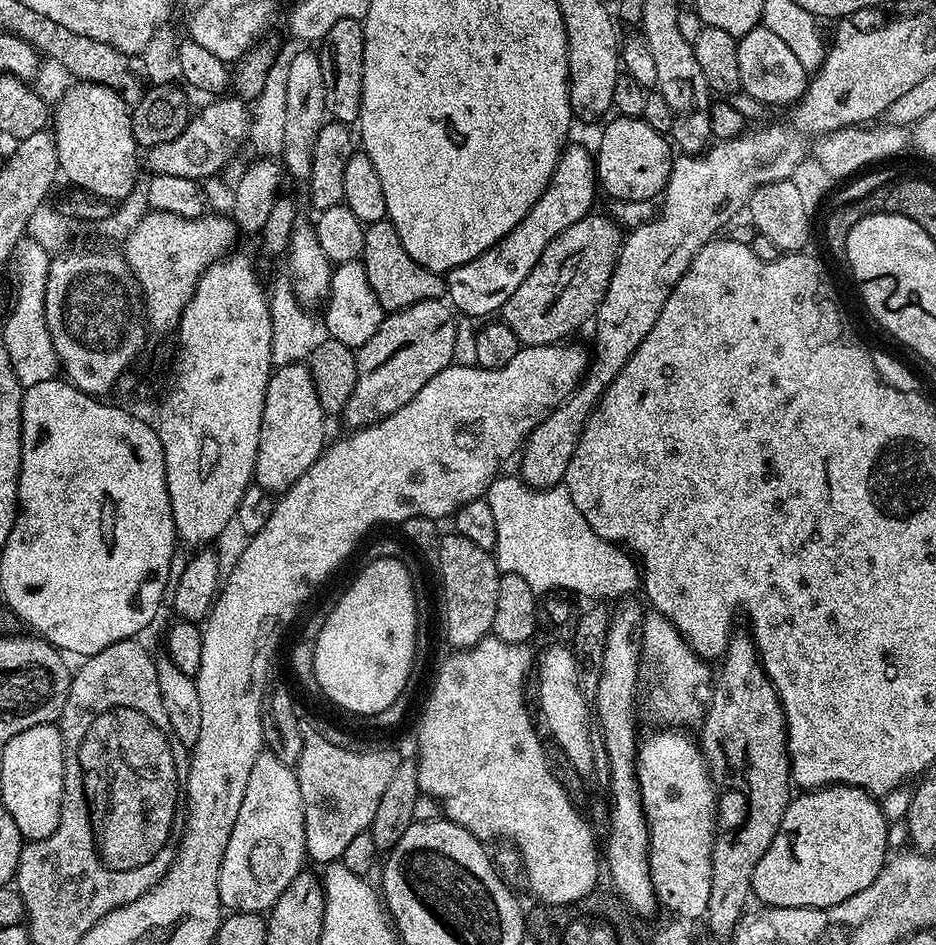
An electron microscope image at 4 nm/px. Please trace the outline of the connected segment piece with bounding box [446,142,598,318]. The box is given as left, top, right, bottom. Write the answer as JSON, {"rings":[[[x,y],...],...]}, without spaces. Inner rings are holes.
{"rings":[[[569,143],[558,158],[547,190],[538,202],[534,202],[530,214],[526,214],[526,218],[522,218],[522,222],[518,222],[518,226],[514,226],[514,230],[510,230],[510,234],[503,236],[490,250],[446,273],[446,296],[451,307],[468,318],[499,313],[506,298],[510,298],[510,294],[522,286],[526,274],[534,270],[534,262],[538,262],[542,250],[546,250],[546,246],[550,246],[566,226],[574,226],[574,222],[593,211],[596,192],[598,181],[593,153],[589,149],[587,152],[580,144]]]}

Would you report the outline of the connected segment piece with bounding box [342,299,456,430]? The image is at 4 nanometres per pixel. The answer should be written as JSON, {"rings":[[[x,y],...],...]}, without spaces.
{"rings":[[[427,299],[385,315],[374,336],[357,349],[358,378],[342,413],[347,427],[355,430],[376,424],[410,402],[435,374],[451,365],[455,333],[455,313],[441,299]]]}

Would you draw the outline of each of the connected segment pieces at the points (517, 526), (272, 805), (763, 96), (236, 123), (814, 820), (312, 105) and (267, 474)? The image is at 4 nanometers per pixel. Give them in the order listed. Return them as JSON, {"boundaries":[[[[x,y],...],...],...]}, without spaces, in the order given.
{"boundaries":[[[[502,474],[489,484],[486,490],[488,505],[493,511],[497,527],[494,555],[497,567],[505,573],[516,573],[525,578],[537,594],[550,591],[568,591],[579,597],[590,596],[594,600],[614,598],[618,600],[632,594],[641,587],[643,571],[633,555],[613,541],[606,541],[590,530],[590,524],[574,506],[567,488],[556,485],[552,488],[536,489],[524,483],[523,477]]],[[[262,750],[250,770],[237,821],[219,867],[221,905],[232,912],[269,911],[282,891],[303,871],[306,857],[305,808],[296,771],[272,752]]],[[[757,26],[738,40],[738,76],[740,87],[746,95],[752,95],[765,106],[788,104],[799,101],[808,88],[810,74],[798,62],[797,55],[782,42],[774,31]]],[[[220,96],[189,119],[188,125],[174,140],[147,149],[146,162],[155,175],[178,176],[202,182],[206,177],[219,175],[234,154],[234,142],[244,140],[249,133],[250,108],[238,96]]],[[[834,784],[826,788],[801,791],[799,794],[793,795],[786,814],[782,814],[782,826],[778,826],[778,834],[774,834],[774,842],[770,842],[770,846],[766,850],[766,854],[762,854],[758,866],[754,866],[752,896],[755,899],[760,899],[761,905],[769,908],[829,908],[830,906],[838,906],[842,902],[846,902],[846,898],[854,898],[854,894],[862,894],[862,890],[866,890],[866,886],[870,886],[874,882],[874,878],[878,878],[878,874],[890,856],[888,828],[890,828],[890,821],[885,818],[877,797],[864,791],[863,788],[852,788],[849,784]]],[[[303,48],[296,54],[291,63],[287,77],[286,111],[283,144],[280,149],[280,162],[287,174],[300,184],[307,183],[313,168],[314,145],[318,140],[318,133],[327,123],[326,88],[322,77],[319,55]]],[[[307,363],[277,367],[268,380],[266,402],[262,410],[255,483],[269,494],[282,494],[290,486],[294,486],[294,482],[298,482],[298,478],[302,478],[302,474],[306,474],[306,470],[314,466],[326,447],[324,420],[326,413],[322,410],[322,402],[318,402]]]]}

